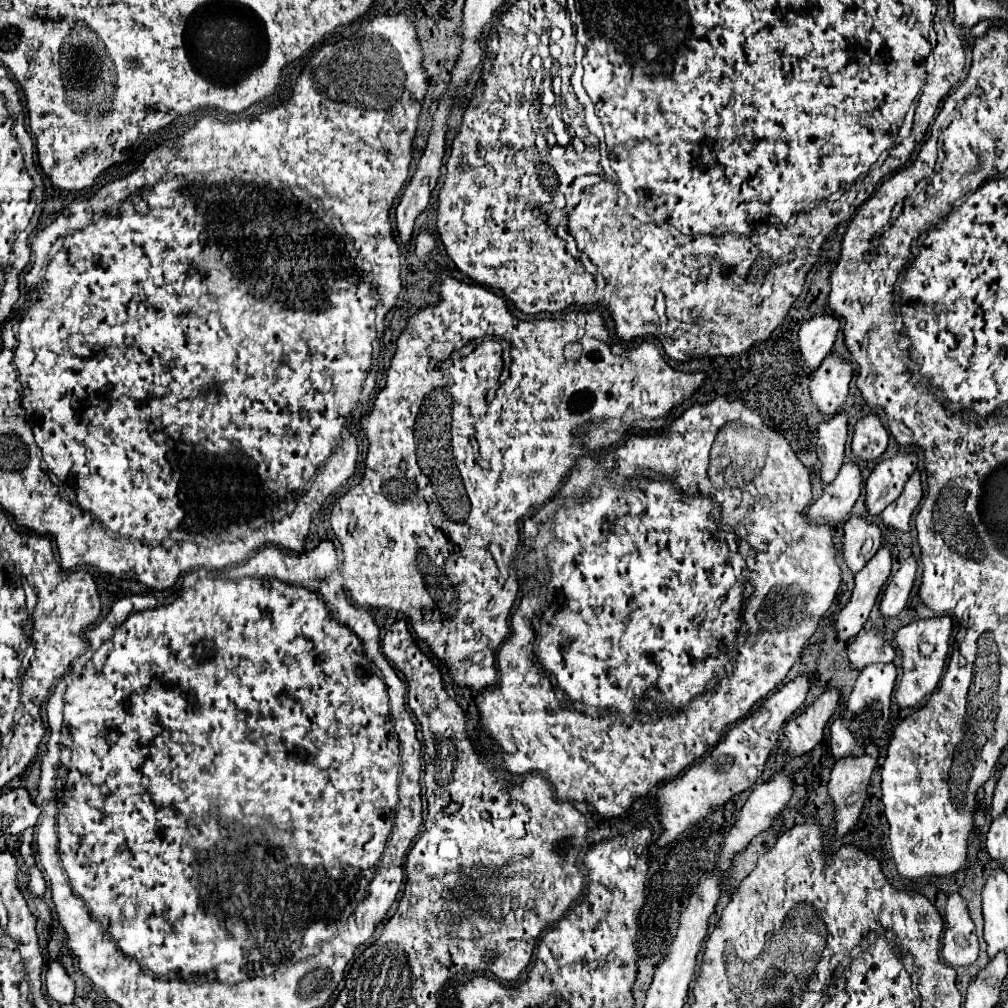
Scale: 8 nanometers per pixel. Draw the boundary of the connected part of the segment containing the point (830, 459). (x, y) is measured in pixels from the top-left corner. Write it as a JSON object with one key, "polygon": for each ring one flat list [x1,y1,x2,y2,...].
{"polygon":[[837,412,831,416,827,422,823,422,819,430,819,440,817,440,817,454,821,462,821,478,823,482,831,482,845,456,845,442,847,442,847,432,849,432,849,416,845,412]]}

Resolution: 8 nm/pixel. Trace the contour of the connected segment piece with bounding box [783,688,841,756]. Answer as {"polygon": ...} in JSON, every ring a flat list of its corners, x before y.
{"polygon":[[839,688,825,690,811,706,807,706,801,716,795,716,785,726,785,736,789,740,789,754,799,756,813,750,823,740,823,730,833,716,841,698]]}

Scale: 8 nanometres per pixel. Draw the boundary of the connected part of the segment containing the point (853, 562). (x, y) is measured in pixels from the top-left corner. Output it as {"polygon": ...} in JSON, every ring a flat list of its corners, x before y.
{"polygon":[[851,516,845,522,843,556,853,574,857,574,881,546,881,530,863,516]]}

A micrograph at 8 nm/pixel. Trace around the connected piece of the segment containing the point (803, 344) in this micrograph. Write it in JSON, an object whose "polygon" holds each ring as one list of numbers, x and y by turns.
{"polygon":[[819,314,807,320,799,330,799,350,803,354,807,370,815,370,823,358,831,352,837,332,839,318,835,314]]}

